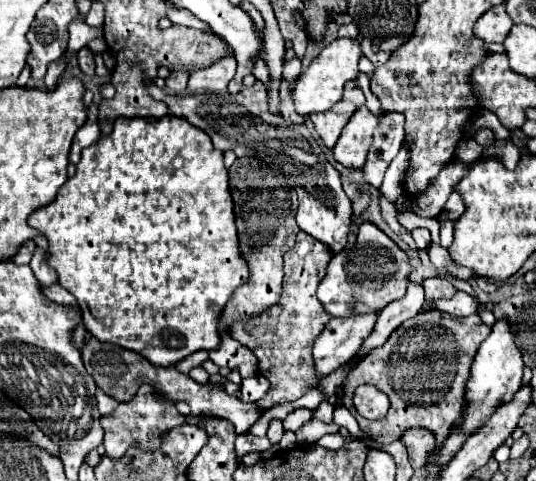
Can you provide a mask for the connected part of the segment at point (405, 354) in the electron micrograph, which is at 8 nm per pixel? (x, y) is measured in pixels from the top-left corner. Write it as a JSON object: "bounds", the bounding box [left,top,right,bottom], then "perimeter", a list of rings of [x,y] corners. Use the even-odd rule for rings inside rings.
{"bounds":[343,311,491,445],"perimeter":[[[443,311],[417,313],[413,319],[399,325],[391,333],[391,337],[385,341],[385,345],[373,349],[349,373],[347,383],[345,383],[343,405],[353,413],[361,431],[365,435],[369,435],[377,445],[389,445],[389,443],[401,439],[401,435],[407,427],[427,427],[427,429],[431,429],[437,437],[437,445],[439,445],[447,437],[449,429],[457,421],[461,421],[461,409],[463,409],[463,403],[465,403],[463,391],[465,391],[465,383],[469,379],[469,369],[471,369],[471,363],[473,363],[473,357],[475,357],[475,351],[477,351],[479,343],[489,335],[489,331],[491,331],[491,327],[487,327],[477,313],[471,315],[471,317],[453,317],[453,315],[447,315]],[[359,385],[377,385],[379,391],[389,395],[391,409],[383,419],[369,421],[369,419],[365,419],[357,413],[357,409],[353,405],[353,393]]]}

